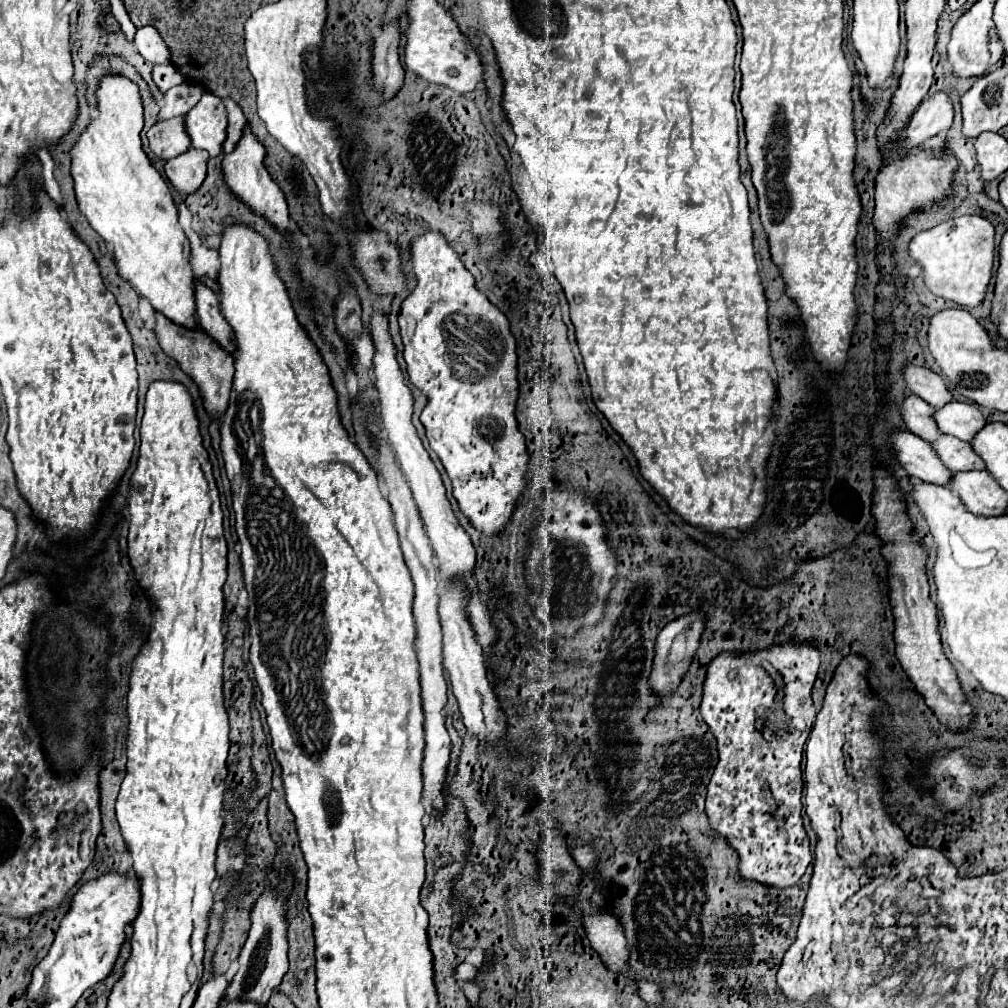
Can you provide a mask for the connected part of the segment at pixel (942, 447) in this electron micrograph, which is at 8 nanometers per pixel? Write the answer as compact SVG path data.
M939 435L939 439L929 443L937 457L949 467L949 471L971 471L971 469L985 469L983 459L971 449L967 441L961 441L953 435Z

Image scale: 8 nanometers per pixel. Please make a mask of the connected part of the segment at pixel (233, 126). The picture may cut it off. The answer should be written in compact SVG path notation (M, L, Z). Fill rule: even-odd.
M223 99L223 103L225 103L227 117L229 117L227 139L223 143L223 151L225 153L231 153L235 149L235 145L237 145L237 141L243 135L243 127L245 127L247 119L245 119L245 115L241 115L241 107L237 107L237 103L233 103L233 99Z

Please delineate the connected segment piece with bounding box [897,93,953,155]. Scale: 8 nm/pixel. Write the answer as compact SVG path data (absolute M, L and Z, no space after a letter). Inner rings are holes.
M937 93L935 97L927 97L915 109L911 123L907 125L907 133L899 139L899 153L905 155L915 147L925 145L931 137L947 131L953 123L953 105L945 93Z

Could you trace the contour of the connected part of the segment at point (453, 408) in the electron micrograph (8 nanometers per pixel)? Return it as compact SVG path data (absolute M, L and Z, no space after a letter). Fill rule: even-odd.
M425 231L411 241L411 269L417 277L417 287L405 297L399 313L401 337L405 343L405 361L409 381L419 387L427 397L427 405L421 413L421 423L427 429L431 449L439 455L451 483L453 497L459 503L461 513L471 525L487 537L499 535L509 525L517 503L527 489L529 453L525 437L515 423L515 403L519 397L517 383L517 351L515 337L509 331L509 321L495 307L487 295L477 287L475 277L463 265L459 253L439 231ZM443 329L453 329L453 367L447 363L447 345Z

